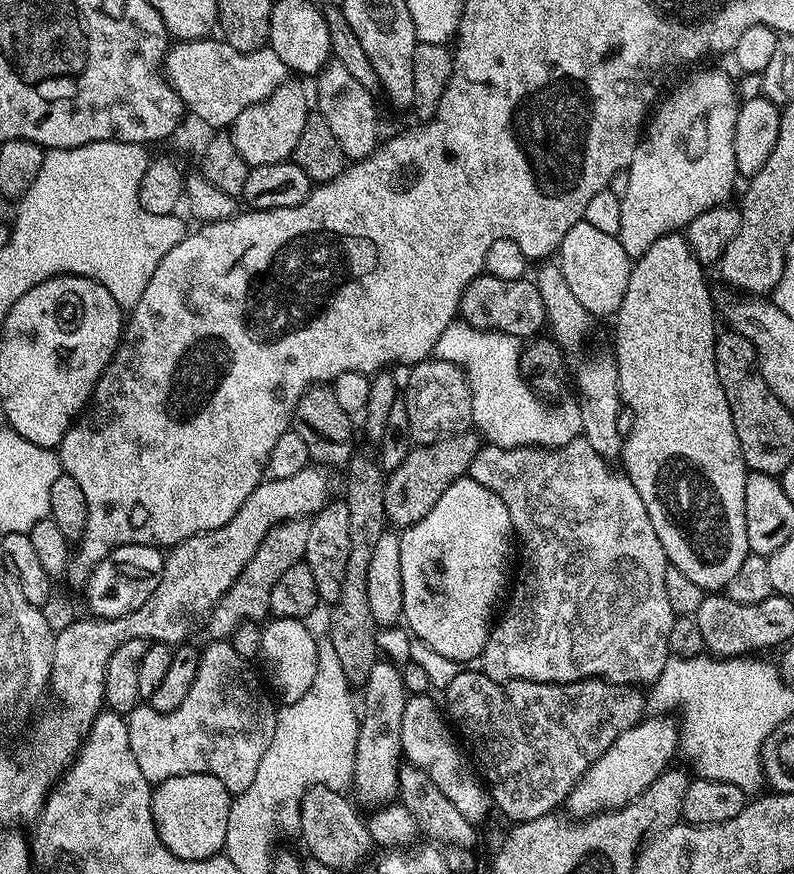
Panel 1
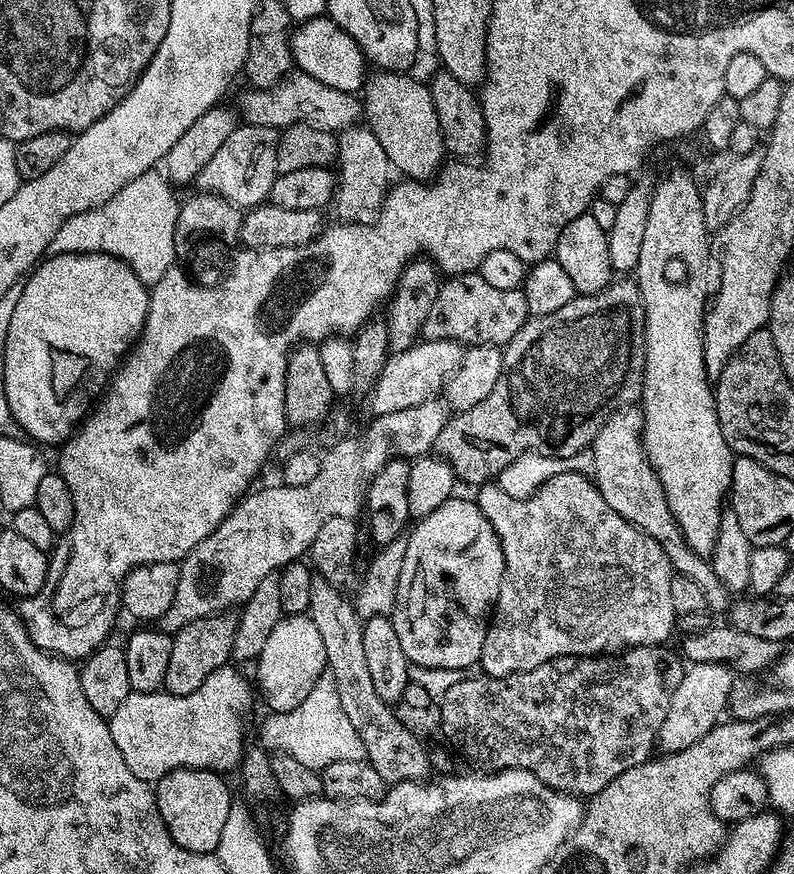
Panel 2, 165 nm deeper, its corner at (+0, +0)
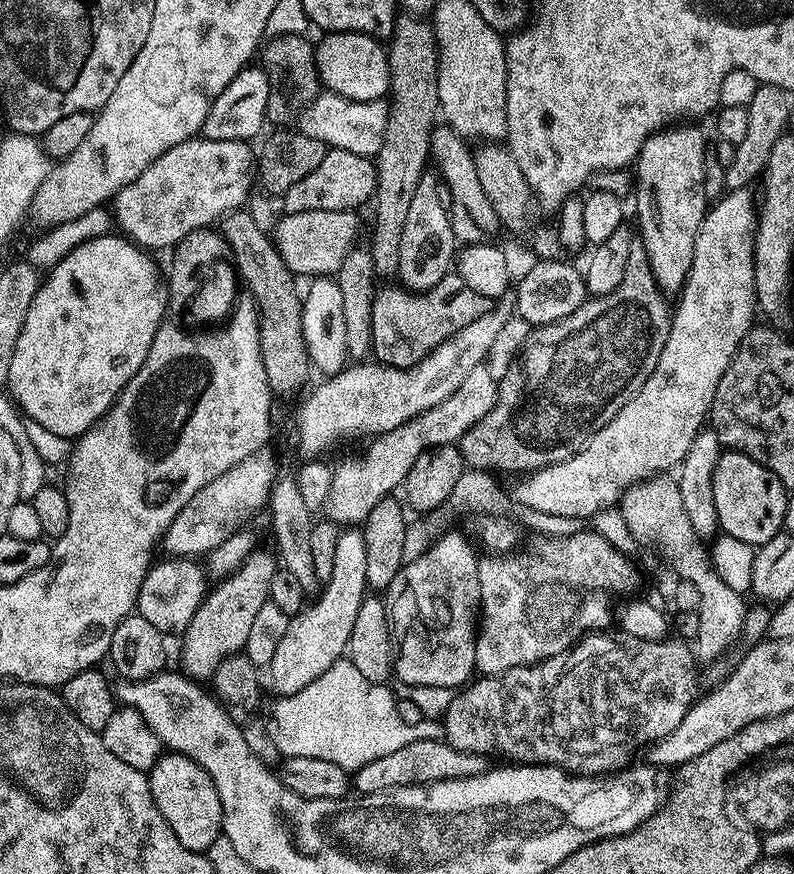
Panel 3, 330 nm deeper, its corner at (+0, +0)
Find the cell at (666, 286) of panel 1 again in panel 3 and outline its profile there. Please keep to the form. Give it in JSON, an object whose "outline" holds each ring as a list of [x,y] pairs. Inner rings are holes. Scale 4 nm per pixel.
{"outline":[[[669,126],[656,132],[642,146],[640,155],[634,161],[634,198],[636,196],[636,216],[640,219],[639,239],[644,241],[648,252],[650,270],[656,279],[661,293],[679,293],[694,258],[694,242],[698,230],[704,221],[704,213],[709,207],[709,200],[704,197],[704,136],[696,128]]]}

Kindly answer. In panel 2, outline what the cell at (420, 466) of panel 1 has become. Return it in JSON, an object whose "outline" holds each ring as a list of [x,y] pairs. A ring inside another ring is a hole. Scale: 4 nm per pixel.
{"outline":[[[620,278],[593,296],[576,295],[573,300],[566,302],[566,306],[562,306],[562,310],[554,310],[554,314],[531,317],[524,323],[522,330],[518,330],[518,334],[514,334],[512,341],[503,349],[503,360],[503,372],[490,394],[486,395],[486,398],[483,398],[482,402],[476,406],[449,415],[447,426],[436,439],[435,455],[448,461],[452,465],[452,473],[463,483],[465,480],[466,483],[473,484],[473,486],[495,481],[500,472],[506,470],[506,466],[510,466],[510,462],[514,462],[514,458],[518,458],[523,452],[540,452],[543,456],[563,458],[585,451],[598,434],[598,430],[602,430],[606,418],[610,418],[612,412],[627,409],[639,401],[640,391],[644,385],[644,307],[642,306],[640,287],[637,286],[635,279]]]}

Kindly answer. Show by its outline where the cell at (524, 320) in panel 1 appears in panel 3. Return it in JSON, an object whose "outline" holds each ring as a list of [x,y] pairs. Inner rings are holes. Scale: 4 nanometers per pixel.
{"outline":[[[449,274],[446,278],[442,278],[442,282],[438,282],[438,286],[434,286],[428,292],[409,292],[403,286],[395,287],[384,289],[381,287],[373,298],[371,351],[376,354],[388,352],[387,359],[398,362],[401,368],[410,367],[420,359],[426,358],[431,351],[441,346],[442,342],[446,342],[464,326],[469,326],[470,322],[480,319],[490,307],[489,297],[470,290],[470,286],[466,286],[466,282],[459,274]]]}

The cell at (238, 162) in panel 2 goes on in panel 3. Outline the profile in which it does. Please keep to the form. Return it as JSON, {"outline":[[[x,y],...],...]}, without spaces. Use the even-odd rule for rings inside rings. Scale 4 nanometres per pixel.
{"outline":[[[193,138],[166,150],[114,197],[115,227],[145,250],[175,249],[186,234],[215,225],[216,219],[249,203],[258,172],[258,156],[252,147],[247,140]]]}

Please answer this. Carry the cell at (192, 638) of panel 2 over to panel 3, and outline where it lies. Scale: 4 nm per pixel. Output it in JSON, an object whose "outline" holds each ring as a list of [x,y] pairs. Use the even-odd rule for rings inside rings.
{"outline":[[[256,550],[231,576],[219,581],[220,588],[211,589],[195,618],[182,633],[184,649],[180,656],[184,659],[183,671],[189,677],[204,682],[207,676],[208,679],[215,677],[218,666],[226,657],[244,652],[246,638],[250,638],[250,630],[254,627],[258,610],[262,610],[262,606],[269,603],[270,582],[274,582],[276,571],[277,557],[275,560],[270,553]]]}

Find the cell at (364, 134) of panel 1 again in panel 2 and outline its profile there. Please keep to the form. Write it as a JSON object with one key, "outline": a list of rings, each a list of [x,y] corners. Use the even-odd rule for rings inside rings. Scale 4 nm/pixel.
{"outline":[[[355,124],[344,128],[337,135],[339,158],[336,163],[338,175],[336,194],[333,197],[334,209],[341,221],[347,223],[371,224],[380,211],[387,196],[391,181],[392,167],[386,158],[378,138],[366,124]]]}

